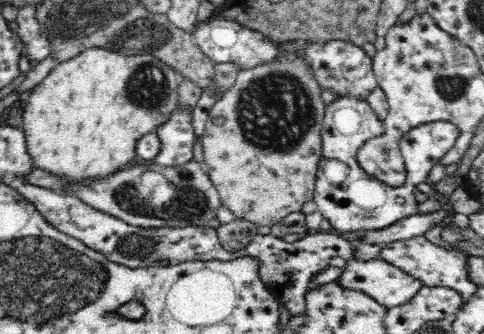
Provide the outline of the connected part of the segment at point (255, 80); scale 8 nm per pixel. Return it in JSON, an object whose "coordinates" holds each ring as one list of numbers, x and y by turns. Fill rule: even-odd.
{"coordinates":[[286,52,284,56,278,56,270,62,262,62,254,68,244,68,238,71,235,84,210,108,208,119,202,138,202,149,204,150,204,163,208,167,207,175,211,183,220,195,223,206,229,208,236,216,256,224,258,227,279,224,285,216,292,212,300,212,306,202,313,200,315,193,315,180,317,179,318,162,322,159,321,131,324,124,326,105,322,100,322,87,311,73,311,68,305,64,299,54]]}

